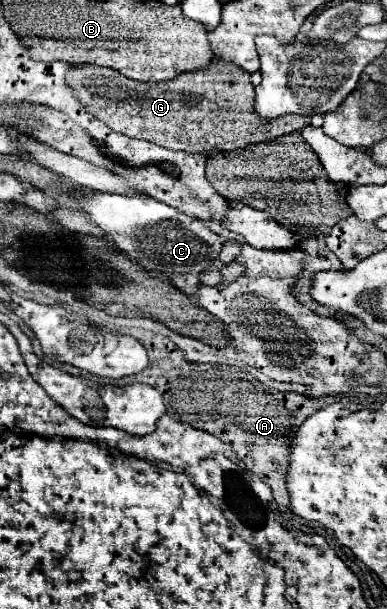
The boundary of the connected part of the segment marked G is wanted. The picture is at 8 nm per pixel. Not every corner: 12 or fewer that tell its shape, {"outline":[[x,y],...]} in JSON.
{"outline":[[236,64],[156,84],[108,68],[66,72],[114,132],[186,154],[232,152],[296,132],[260,120]]}

